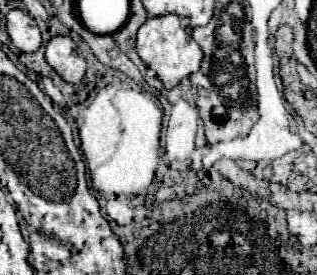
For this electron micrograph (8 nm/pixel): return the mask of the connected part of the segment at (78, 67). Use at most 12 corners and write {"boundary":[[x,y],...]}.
{"boundary":[[70,36],[46,44],[46,62],[70,84],[86,60]]}

